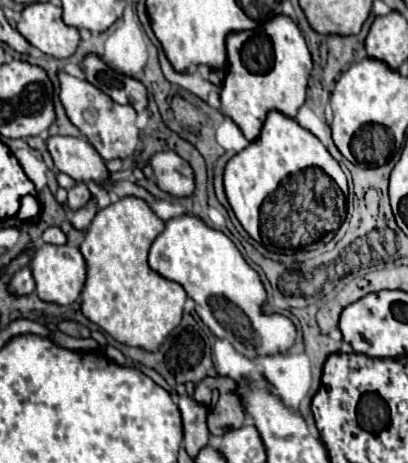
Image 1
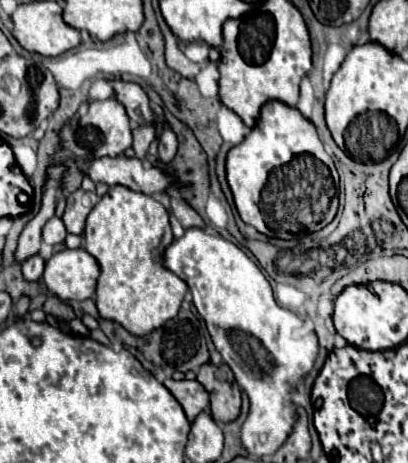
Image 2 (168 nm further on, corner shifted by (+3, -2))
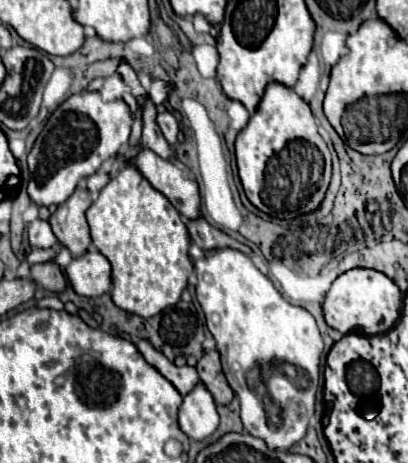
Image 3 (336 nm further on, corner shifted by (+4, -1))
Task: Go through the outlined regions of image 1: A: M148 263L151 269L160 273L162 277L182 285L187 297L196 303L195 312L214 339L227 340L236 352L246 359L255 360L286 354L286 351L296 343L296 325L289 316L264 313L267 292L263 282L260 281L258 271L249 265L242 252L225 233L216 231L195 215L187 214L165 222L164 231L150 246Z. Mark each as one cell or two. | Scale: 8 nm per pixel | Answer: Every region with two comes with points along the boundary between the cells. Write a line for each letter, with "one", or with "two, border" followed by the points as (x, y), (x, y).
A: one

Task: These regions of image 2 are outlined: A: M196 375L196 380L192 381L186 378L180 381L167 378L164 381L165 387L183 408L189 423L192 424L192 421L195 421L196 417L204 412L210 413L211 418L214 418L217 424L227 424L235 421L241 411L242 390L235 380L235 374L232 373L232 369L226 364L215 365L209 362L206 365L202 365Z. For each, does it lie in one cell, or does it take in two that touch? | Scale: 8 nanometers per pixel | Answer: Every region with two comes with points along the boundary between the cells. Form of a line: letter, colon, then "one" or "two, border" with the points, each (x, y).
A: two, border (196, 379), (208, 395), (209, 412)

